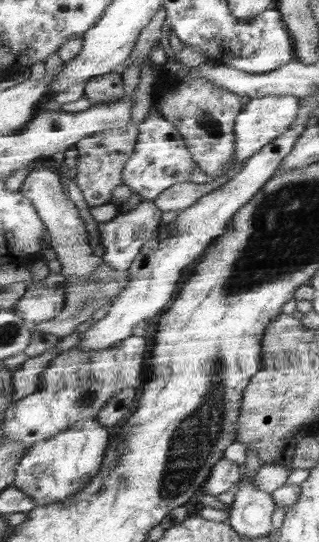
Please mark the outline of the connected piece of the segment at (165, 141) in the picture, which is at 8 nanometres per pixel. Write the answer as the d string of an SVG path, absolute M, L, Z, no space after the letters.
M151 111L138 126L139 139L133 157L127 163L123 180L129 189L139 194L145 201L154 201L175 184L187 182L198 165L187 148L179 130L158 112Z

